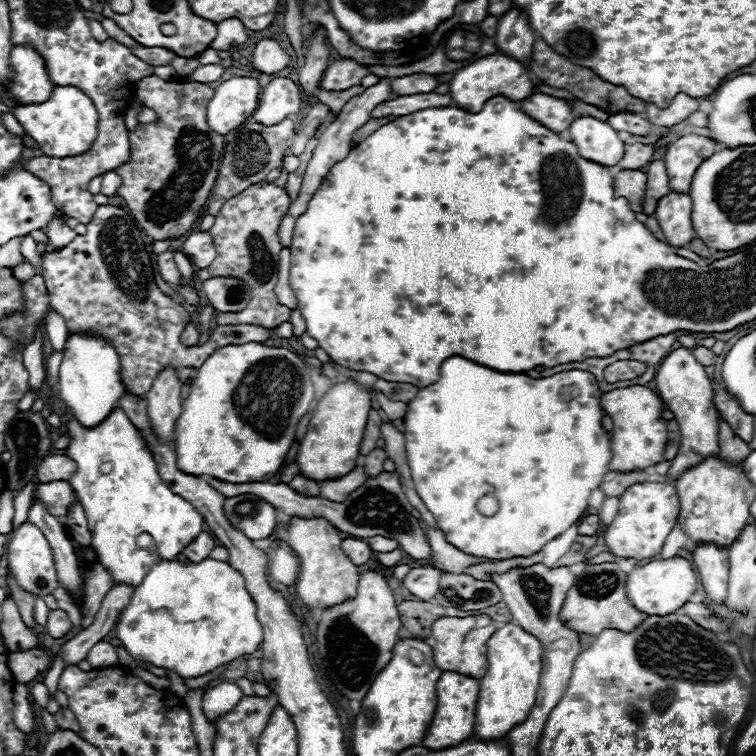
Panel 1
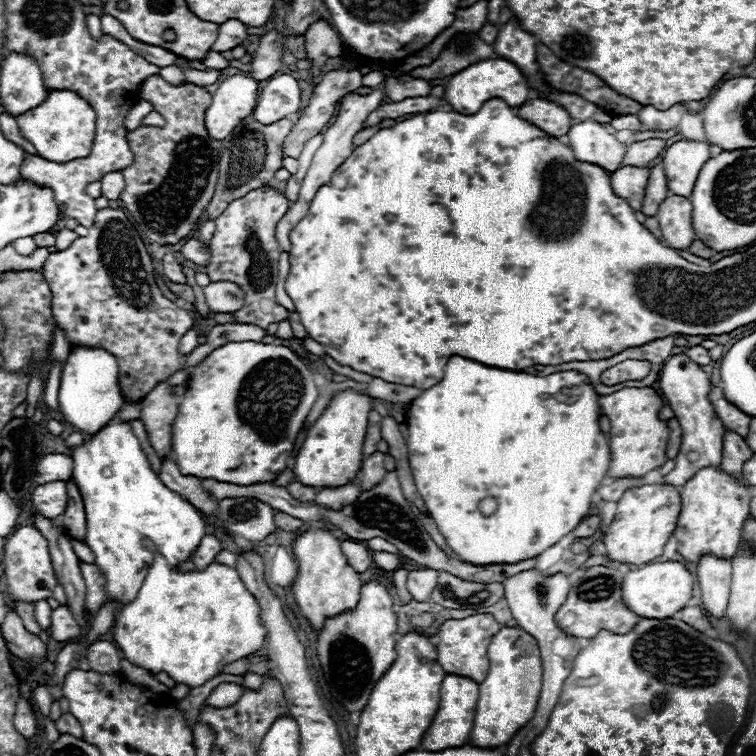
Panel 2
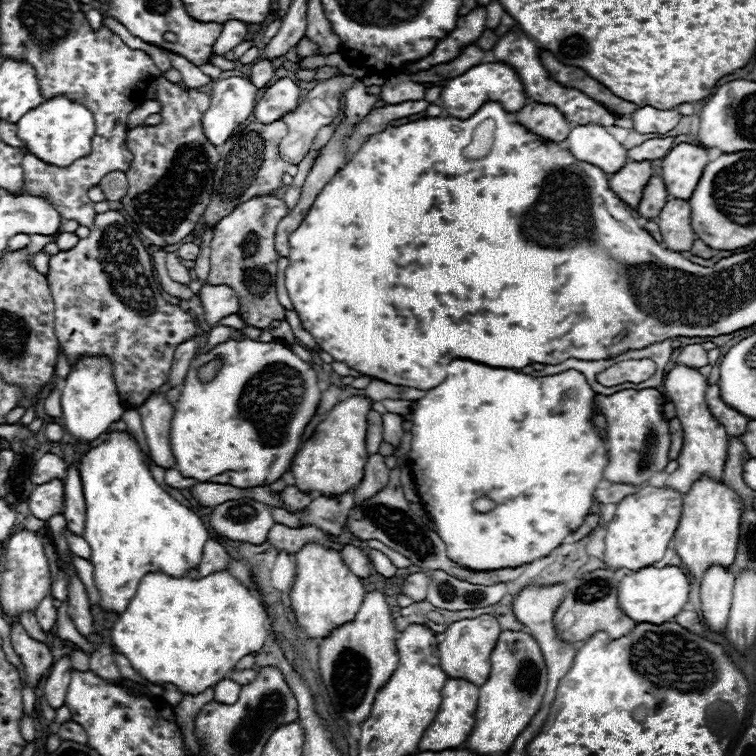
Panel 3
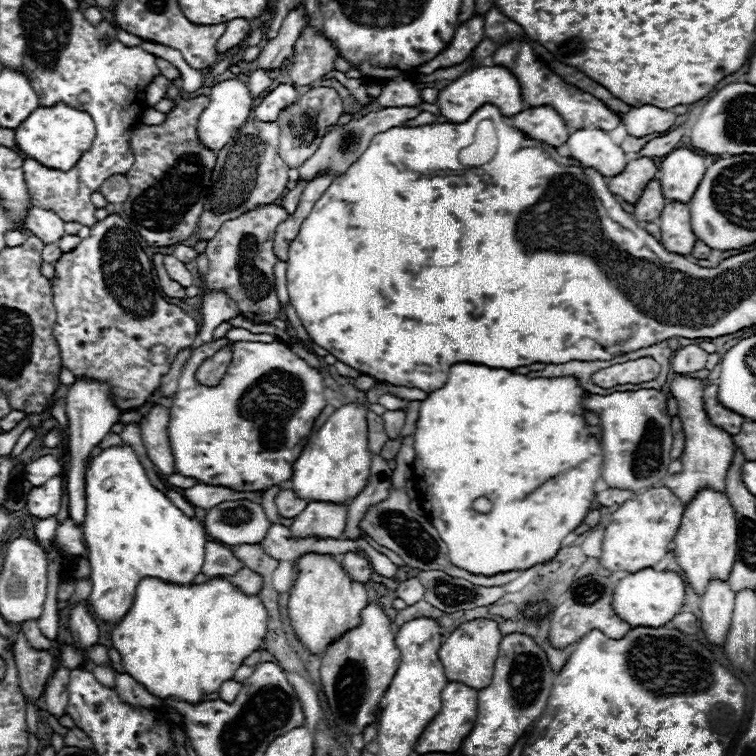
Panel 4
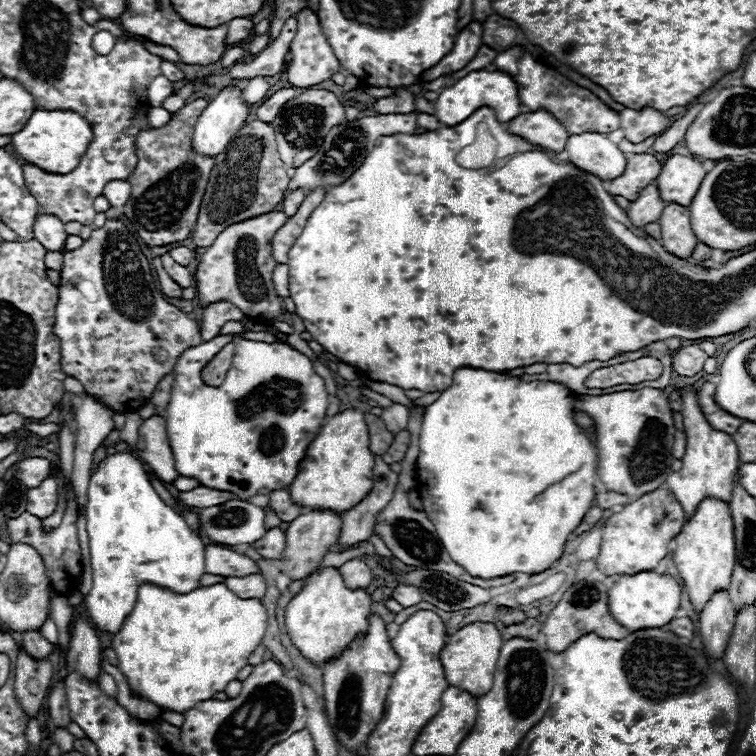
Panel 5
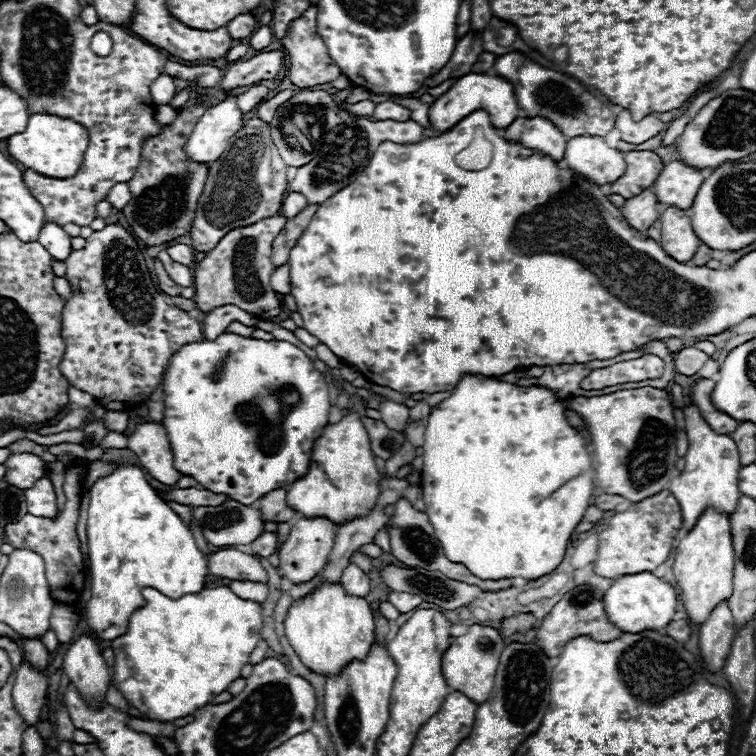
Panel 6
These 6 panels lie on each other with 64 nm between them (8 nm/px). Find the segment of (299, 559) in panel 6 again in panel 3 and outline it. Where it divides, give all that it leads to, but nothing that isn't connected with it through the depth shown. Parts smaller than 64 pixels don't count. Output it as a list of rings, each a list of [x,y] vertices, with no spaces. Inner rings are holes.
[[[348,490],[338,496],[318,496],[308,506],[308,516],[306,518],[300,516],[300,522],[302,526],[314,524],[324,534],[340,536],[344,530],[344,520],[352,506],[354,506],[354,490]]]

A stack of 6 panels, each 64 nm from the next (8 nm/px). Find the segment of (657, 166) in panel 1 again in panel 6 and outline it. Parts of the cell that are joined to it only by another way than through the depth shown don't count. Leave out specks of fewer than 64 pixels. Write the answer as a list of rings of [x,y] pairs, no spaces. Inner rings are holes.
[[[646,188],[642,194],[626,200],[626,204],[620,210],[632,228],[646,232],[652,226],[652,222],[658,220],[658,216],[660,216],[658,208],[660,208],[660,202],[658,202],[656,194],[650,188]]]

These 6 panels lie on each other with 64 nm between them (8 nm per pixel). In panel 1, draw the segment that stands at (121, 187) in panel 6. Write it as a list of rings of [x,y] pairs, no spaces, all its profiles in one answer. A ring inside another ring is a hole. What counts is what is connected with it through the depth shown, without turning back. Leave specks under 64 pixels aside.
[[[106,172],[102,176],[102,190],[100,192],[106,196],[114,196],[118,188],[120,188],[120,176],[116,172]]]

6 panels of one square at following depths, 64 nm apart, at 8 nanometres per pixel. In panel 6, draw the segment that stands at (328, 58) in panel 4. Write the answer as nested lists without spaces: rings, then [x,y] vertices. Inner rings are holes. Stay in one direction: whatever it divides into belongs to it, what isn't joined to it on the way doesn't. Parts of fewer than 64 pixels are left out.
[[[310,6],[300,18],[296,18],[292,22],[292,30],[286,38],[282,38],[282,46],[284,46],[284,50],[288,54],[288,62],[290,62],[288,78],[298,88],[326,84],[326,82],[332,82],[334,78],[338,78],[342,74],[340,68],[330,58],[324,40],[316,32],[316,6]]]

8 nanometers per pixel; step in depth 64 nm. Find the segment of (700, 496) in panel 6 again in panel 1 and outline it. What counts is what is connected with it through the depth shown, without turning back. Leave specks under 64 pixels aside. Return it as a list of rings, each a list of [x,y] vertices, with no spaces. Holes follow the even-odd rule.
[[[684,346],[672,350],[660,362],[660,366],[654,374],[654,382],[656,382],[658,396],[668,406],[668,410],[674,414],[674,418],[680,426],[680,436],[682,436],[680,452],[672,460],[672,466],[668,472],[668,476],[672,480],[676,480],[680,472],[698,464],[704,456],[718,454],[718,412],[712,402],[714,384],[712,384],[712,378],[706,374],[704,366],[694,358],[692,350],[684,348]]]

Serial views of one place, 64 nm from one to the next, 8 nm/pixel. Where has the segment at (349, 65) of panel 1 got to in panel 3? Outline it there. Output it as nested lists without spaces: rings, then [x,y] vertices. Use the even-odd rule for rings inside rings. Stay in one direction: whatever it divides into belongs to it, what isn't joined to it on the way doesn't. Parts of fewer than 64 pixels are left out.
[[[338,74],[338,76],[326,78],[326,80],[318,82],[318,84],[306,94],[306,98],[300,102],[300,106],[298,106],[294,112],[290,112],[290,114],[286,114],[286,116],[282,118],[282,120],[288,124],[288,134],[286,134],[284,140],[280,142],[280,156],[282,156],[286,162],[298,164],[298,162],[304,158],[304,154],[308,152],[308,148],[310,148],[312,140],[316,138],[318,130],[320,130],[322,126],[332,124],[334,118],[338,116],[338,112],[340,112],[340,100],[342,100],[344,92],[346,92],[348,88],[352,88],[358,80],[360,80],[360,78],[354,76],[354,74],[352,74],[352,76]]]

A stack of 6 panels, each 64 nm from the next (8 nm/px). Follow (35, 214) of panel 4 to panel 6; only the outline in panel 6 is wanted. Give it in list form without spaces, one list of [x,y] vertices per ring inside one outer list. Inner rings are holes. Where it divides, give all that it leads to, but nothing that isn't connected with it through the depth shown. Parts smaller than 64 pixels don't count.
[[[44,222],[40,228],[40,244],[50,252],[52,258],[58,260],[66,260],[66,256],[70,254],[70,236],[62,230],[62,226],[58,226],[56,222]]]

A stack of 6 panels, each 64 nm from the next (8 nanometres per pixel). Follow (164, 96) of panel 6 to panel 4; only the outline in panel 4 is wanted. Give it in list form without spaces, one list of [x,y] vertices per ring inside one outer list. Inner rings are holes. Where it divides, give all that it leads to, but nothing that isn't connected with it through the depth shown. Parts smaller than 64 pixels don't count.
[[[162,76],[154,78],[146,88],[146,104],[156,104],[158,100],[162,100],[166,94],[166,86],[168,86],[166,78],[162,78]]]

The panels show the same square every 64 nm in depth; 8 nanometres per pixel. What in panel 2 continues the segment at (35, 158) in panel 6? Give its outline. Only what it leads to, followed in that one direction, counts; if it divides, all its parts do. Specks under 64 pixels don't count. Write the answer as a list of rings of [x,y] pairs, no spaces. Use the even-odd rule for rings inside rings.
[[[52,90],[50,96],[40,104],[18,114],[18,126],[28,142],[34,144],[38,156],[52,162],[66,162],[84,158],[90,154],[96,136],[96,112],[94,108],[70,90]]]

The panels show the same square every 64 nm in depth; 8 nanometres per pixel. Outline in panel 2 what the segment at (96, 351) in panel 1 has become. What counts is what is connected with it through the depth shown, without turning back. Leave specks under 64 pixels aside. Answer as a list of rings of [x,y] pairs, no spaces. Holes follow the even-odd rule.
[[[72,346],[60,378],[60,410],[66,420],[84,434],[94,434],[106,426],[120,410],[124,396],[118,384],[116,356],[104,348]]]

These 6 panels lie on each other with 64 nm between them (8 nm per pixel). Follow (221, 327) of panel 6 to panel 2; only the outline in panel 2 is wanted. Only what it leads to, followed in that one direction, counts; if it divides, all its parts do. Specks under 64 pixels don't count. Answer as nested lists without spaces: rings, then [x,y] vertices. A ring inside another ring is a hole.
[[[210,282],[204,286],[204,296],[214,312],[230,314],[244,306],[244,290],[234,282]]]

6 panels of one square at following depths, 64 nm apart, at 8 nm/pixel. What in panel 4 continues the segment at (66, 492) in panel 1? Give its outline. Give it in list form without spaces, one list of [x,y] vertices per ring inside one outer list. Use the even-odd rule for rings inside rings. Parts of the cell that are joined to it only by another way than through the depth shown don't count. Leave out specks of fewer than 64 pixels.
[[[56,476],[56,478],[50,478],[46,484],[30,490],[26,508],[32,516],[44,520],[58,514],[60,502],[62,502],[62,478]]]

